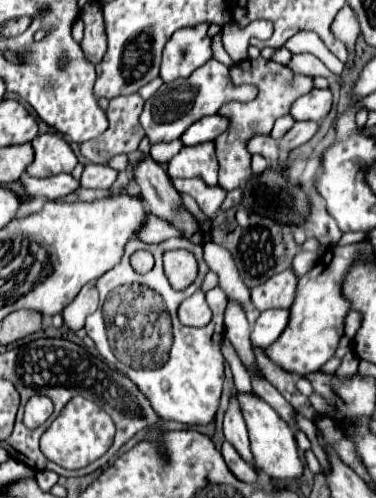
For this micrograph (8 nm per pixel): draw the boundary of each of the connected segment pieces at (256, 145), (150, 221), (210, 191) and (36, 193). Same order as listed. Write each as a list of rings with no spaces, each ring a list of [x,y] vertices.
[[[257,135],[247,143],[247,149],[251,153],[259,153],[269,161],[269,169],[277,169],[281,165],[281,153],[277,149],[277,141],[269,135]]]
[[[147,213],[147,221],[145,221],[143,231],[139,231],[135,235],[141,241],[147,241],[148,244],[158,244],[169,237],[183,237],[183,233],[179,233],[169,221],[163,221],[151,213]]]
[[[175,179],[175,189],[179,189],[181,193],[191,195],[199,209],[207,215],[207,217],[215,217],[221,203],[225,201],[225,191],[217,185],[217,187],[209,187],[205,185],[201,179]]]
[[[23,173],[23,177],[19,181],[29,197],[45,197],[49,201],[61,199],[79,187],[79,181],[75,181],[67,173],[59,173],[55,177],[45,177],[45,179],[35,179],[35,177],[29,177],[27,173]]]

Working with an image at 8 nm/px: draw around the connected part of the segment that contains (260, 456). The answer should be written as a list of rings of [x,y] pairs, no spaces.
[[[237,393],[247,431],[251,441],[251,453],[255,459],[255,465],[267,473],[271,479],[299,479],[303,475],[303,461],[299,459],[299,449],[295,441],[295,431],[259,397],[253,393]]]

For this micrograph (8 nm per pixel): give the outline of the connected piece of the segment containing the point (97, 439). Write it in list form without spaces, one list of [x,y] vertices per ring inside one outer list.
[[[73,397],[63,407],[63,413],[59,413],[59,417],[43,433],[41,451],[47,459],[55,461],[65,469],[81,469],[107,453],[115,433],[115,424],[107,413],[103,413],[103,409],[99,409],[93,401],[85,397]]]

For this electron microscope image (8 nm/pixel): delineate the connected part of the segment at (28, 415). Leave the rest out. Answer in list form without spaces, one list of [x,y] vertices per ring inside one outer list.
[[[35,395],[27,401],[25,405],[25,415],[23,415],[23,423],[29,427],[29,429],[35,429],[39,425],[43,425],[49,415],[53,413],[53,403],[51,399],[47,399],[45,395]]]

